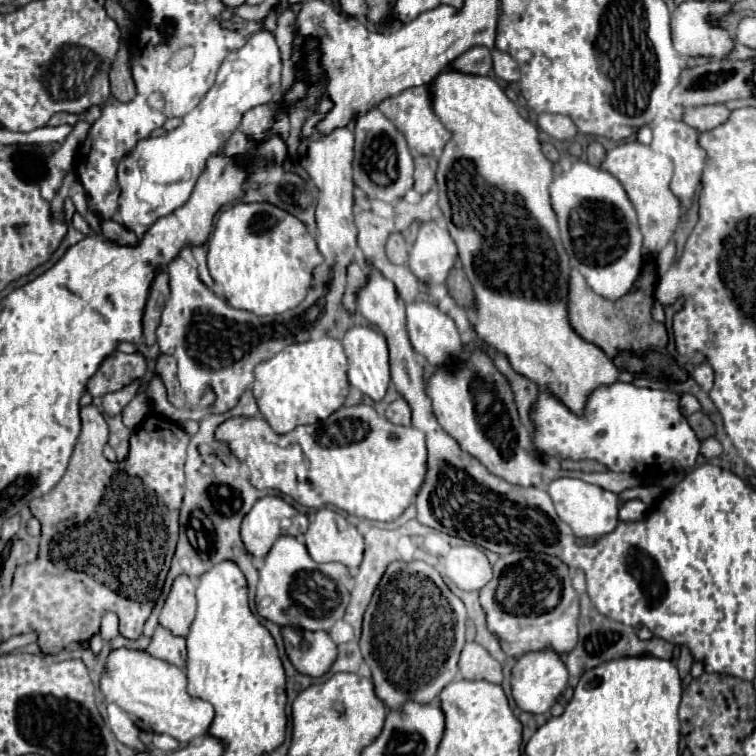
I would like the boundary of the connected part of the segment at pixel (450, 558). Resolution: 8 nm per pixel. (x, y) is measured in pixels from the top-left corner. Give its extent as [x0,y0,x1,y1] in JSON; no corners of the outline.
[445,546,493,590]

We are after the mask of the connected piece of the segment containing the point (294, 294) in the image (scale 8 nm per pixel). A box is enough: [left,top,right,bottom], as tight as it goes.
[207,202,321,316]

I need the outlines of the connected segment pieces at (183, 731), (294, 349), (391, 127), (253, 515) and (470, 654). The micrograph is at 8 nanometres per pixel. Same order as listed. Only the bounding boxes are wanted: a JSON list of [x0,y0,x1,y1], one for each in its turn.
[[101,650,215,744],[253,336,347,434],[353,108,413,202],[241,496,309,558],[459,642,503,684]]

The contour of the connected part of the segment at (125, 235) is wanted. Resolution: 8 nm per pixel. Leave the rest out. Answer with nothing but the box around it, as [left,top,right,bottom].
[101,220,139,246]

